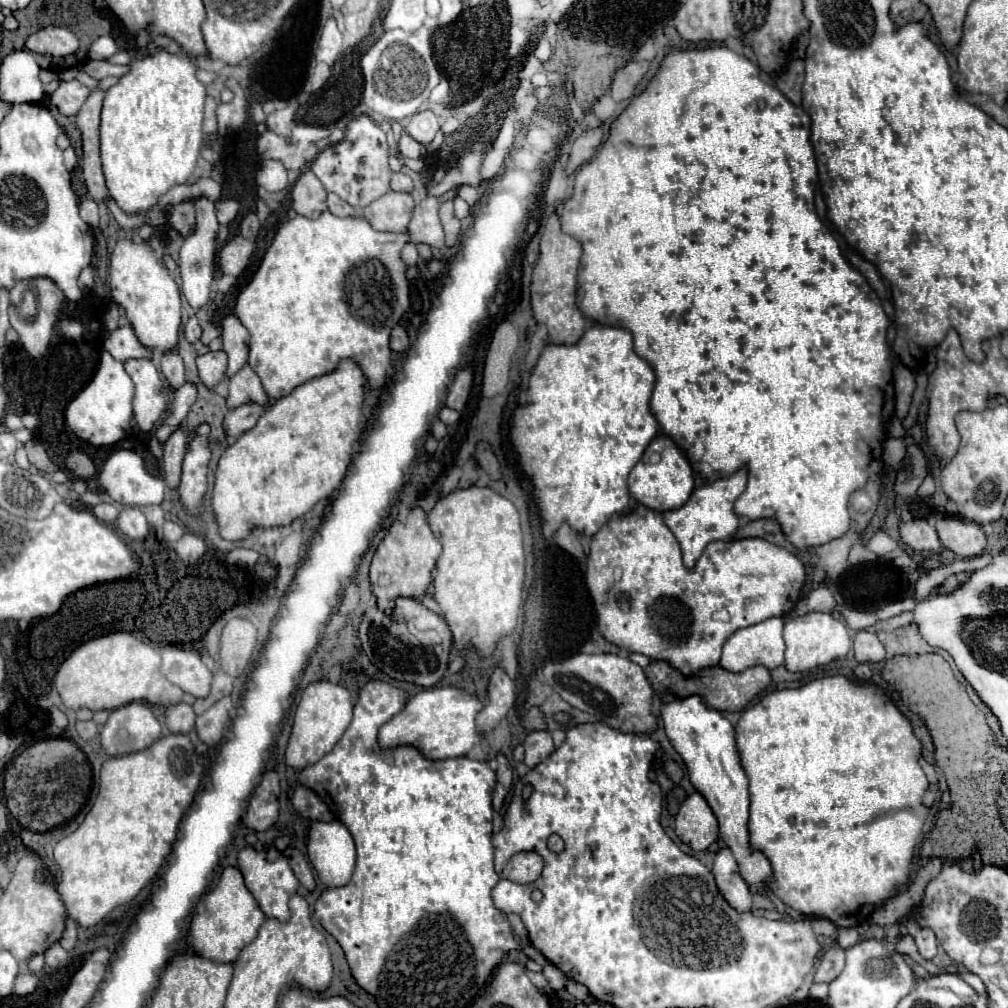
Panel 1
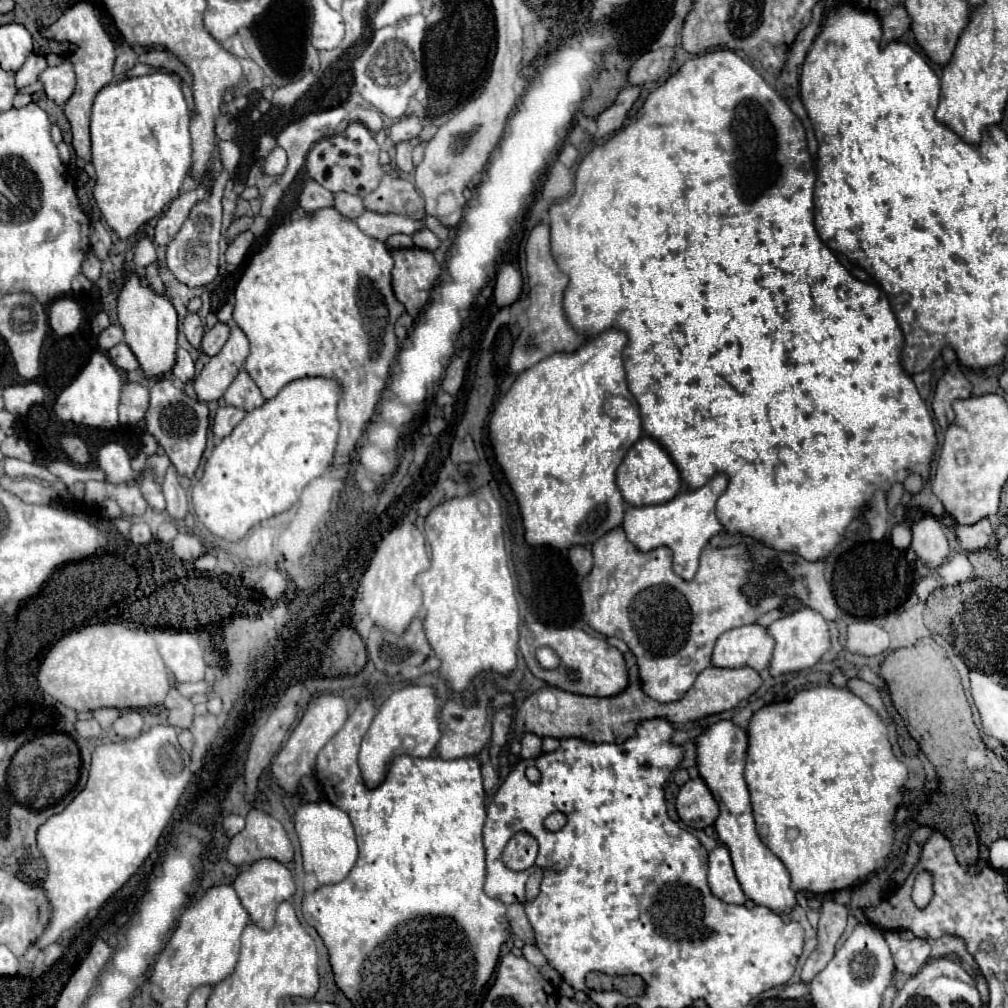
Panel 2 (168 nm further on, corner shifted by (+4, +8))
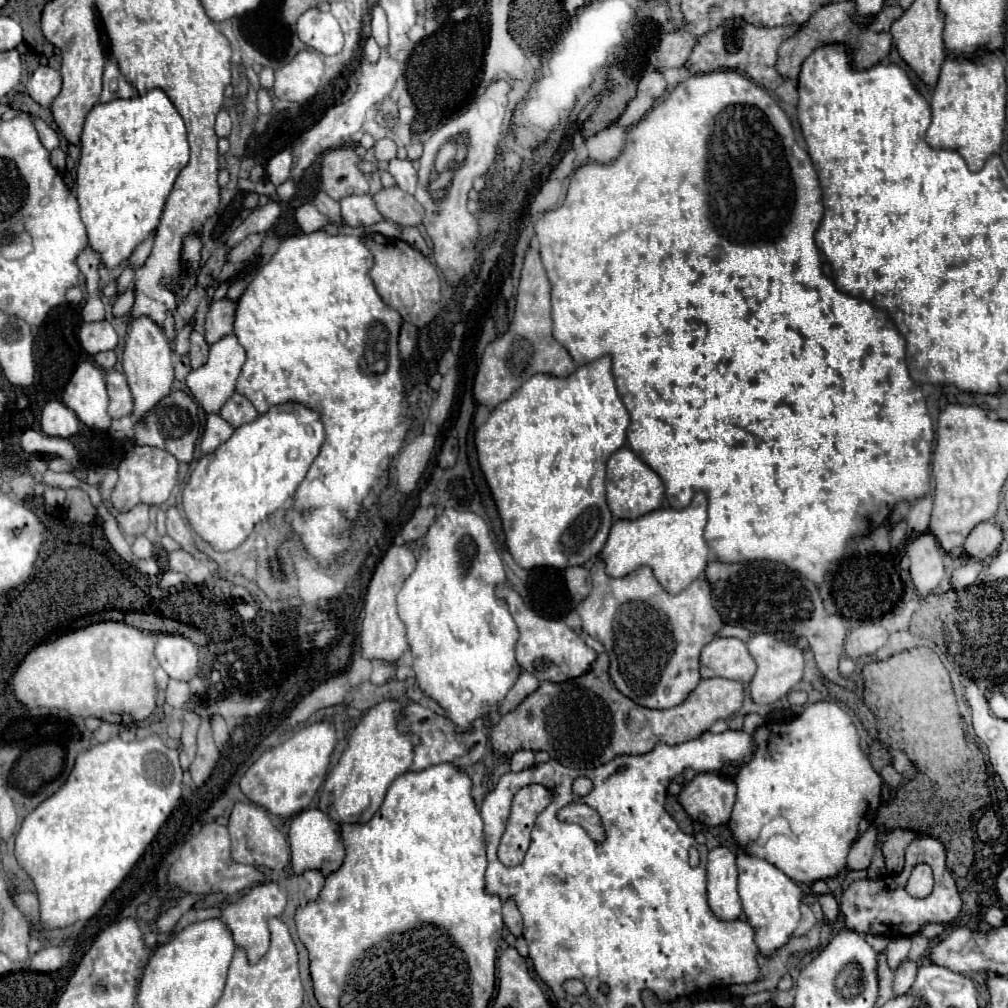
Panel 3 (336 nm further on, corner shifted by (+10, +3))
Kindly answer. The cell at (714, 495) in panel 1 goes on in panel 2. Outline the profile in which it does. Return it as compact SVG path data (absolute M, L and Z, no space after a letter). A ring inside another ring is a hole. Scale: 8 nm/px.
M725 473L715 475L707 481L707 485L683 491L675 499L659 505L645 505L645 507L627 507L623 529L629 537L629 541L641 549L651 551L655 547L667 545L673 551L673 571L681 575L685 581L691 581L699 567L699 555L701 549L707 545L707 541L721 531L721 521L715 515L715 503L721 497L721 493L727 489L729 479Z

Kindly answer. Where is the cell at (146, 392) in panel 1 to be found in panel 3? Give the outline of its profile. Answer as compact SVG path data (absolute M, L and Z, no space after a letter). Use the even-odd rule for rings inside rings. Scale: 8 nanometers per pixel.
M109 350L109 352L101 352L101 354L95 354L93 360L95 360L101 368L105 368L105 370L111 370L111 368L115 366L115 362L117 362L113 350Z

